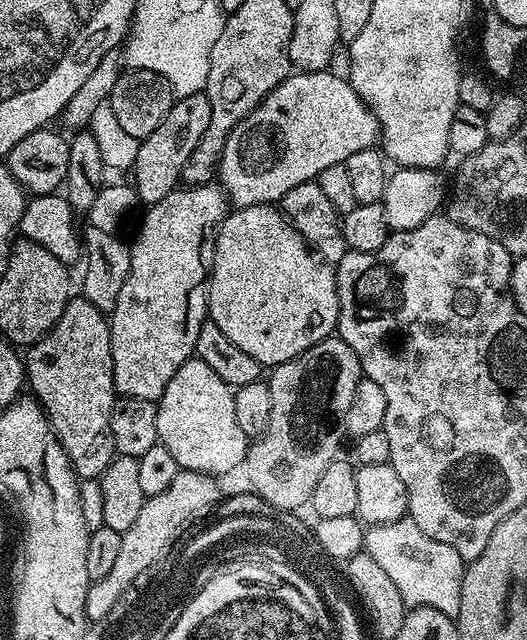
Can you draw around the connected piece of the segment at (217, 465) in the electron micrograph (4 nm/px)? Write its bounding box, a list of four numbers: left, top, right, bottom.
[156,358,247,478]

